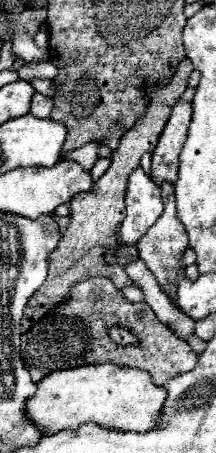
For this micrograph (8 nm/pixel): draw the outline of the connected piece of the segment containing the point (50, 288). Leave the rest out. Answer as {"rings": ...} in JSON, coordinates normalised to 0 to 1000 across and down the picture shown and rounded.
{"rings":[[[852,126],[824,139],[824,152],[815,152],[796,179],[750,201],[704,201],[704,214],[676,232],[676,249],[611,276],[611,285],[593,285],[556,302],[546,325],[519,333],[519,360],[491,373],[491,382],[435,404],[426,422],[361,426],[324,444],[324,461],[333,461],[324,492],[315,492],[269,545],[231,563],[231,594],[222,594],[222,611],[213,611],[204,629],[185,634],[185,642],[167,642],[130,660],[130,673],[111,682],[111,700],[102,700],[102,731],[130,731],[241,678],[259,678],[278,664],[296,664],[315,656],[324,634],[361,620],[398,620],[435,609],[477,609],[514,616],[546,638],[565,638],[583,625],[602,625],[606,618],[574,589],[546,583],[491,585],[481,563],[546,545],[537,497],[556,497],[556,488],[583,479],[574,475],[574,430],[583,430],[583,413],[593,413],[593,391],[648,364],[648,347],[667,338],[713,333],[731,302],[787,258],[796,232],[815,227],[815,219],[852,205],[852,196],[870,188],[870,166],[889,161],[889,152],[898,152],[889,135],[870,135]]]}

